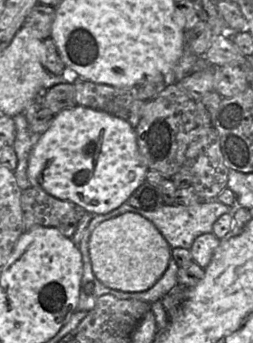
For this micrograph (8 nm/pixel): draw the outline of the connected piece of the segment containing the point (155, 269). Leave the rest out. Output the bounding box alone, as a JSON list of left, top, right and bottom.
[89,212,172,292]

